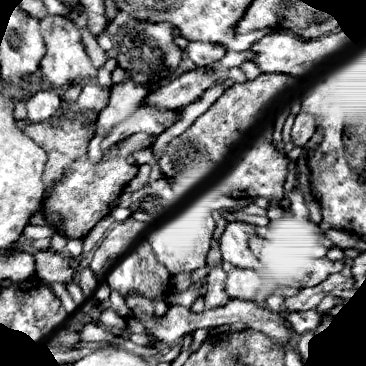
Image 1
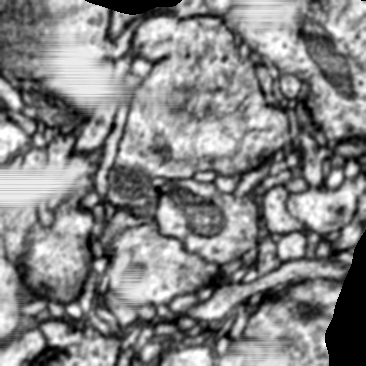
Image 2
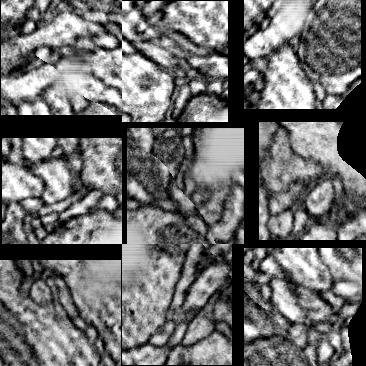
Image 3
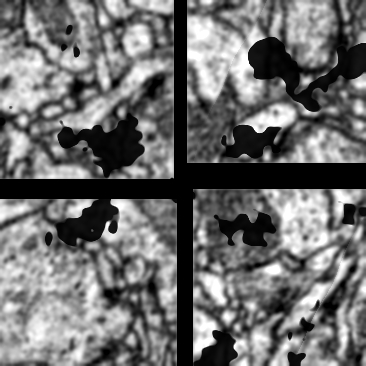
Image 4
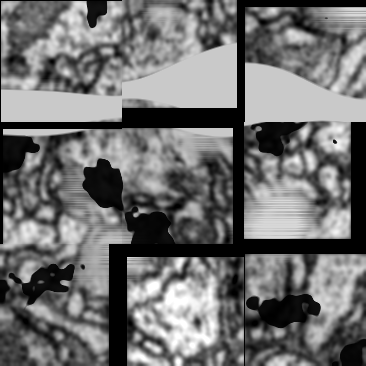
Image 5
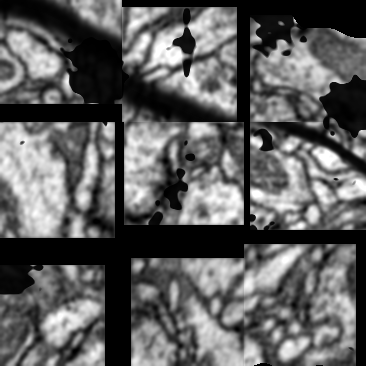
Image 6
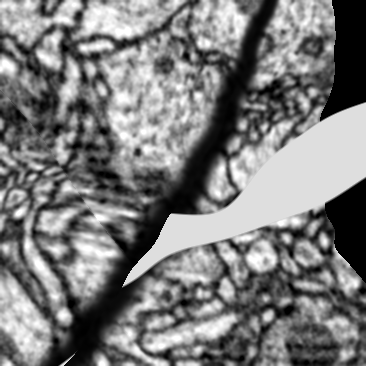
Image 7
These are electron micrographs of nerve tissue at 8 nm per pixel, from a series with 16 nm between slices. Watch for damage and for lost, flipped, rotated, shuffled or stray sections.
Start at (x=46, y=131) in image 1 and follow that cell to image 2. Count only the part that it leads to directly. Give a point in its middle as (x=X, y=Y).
(x=59, y=260)

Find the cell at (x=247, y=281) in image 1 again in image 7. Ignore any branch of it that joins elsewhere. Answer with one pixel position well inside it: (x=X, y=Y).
(x=265, y=256)

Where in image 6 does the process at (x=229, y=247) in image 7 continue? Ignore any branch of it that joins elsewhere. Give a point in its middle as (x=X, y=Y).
(x=326, y=200)

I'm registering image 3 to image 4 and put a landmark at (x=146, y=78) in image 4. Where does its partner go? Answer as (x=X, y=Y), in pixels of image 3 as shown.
(x=25, y=77)

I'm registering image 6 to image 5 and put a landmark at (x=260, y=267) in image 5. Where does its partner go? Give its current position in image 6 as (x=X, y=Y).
(x=138, y=179)

